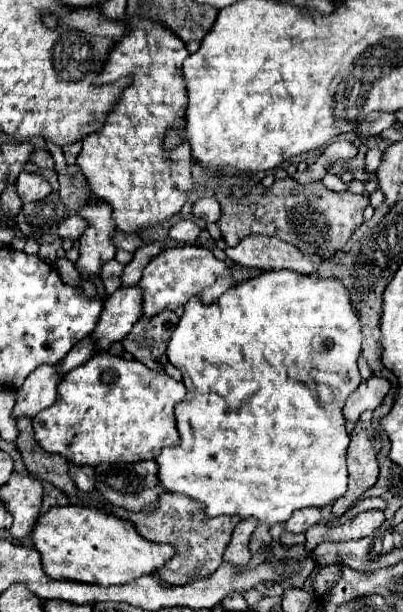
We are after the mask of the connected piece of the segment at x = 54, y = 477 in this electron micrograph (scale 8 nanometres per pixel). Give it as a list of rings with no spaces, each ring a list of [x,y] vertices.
[[[20,418],[18,430],[20,430],[20,434],[18,434],[16,446],[22,452],[22,458],[24,458],[28,472],[32,472],[40,480],[54,484],[66,496],[72,498],[76,494],[76,486],[68,476],[68,460],[60,454],[48,454],[46,450],[42,450],[38,446],[38,442],[34,440],[30,418]]]

